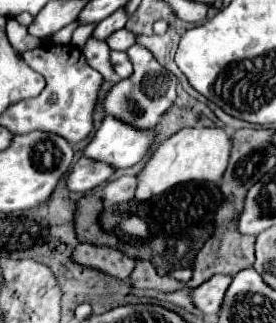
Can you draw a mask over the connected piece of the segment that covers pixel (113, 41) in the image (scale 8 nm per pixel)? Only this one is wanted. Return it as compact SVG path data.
M122 28L122 30L116 30L114 34L110 34L106 44L110 46L110 50L128 50L134 44L134 40L136 40L136 36L132 32L128 32L126 28Z

